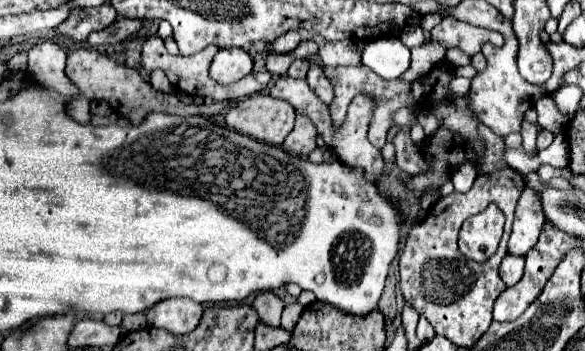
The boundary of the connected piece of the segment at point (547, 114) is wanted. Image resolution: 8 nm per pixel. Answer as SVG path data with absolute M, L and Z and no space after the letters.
M550 96L540 98L540 100L534 104L534 108L536 108L536 112L538 112L538 124L540 124L544 130L550 130L550 132L558 134L558 132L562 132L564 126L568 124L566 118L556 110L556 106L554 106L554 102L552 102Z

